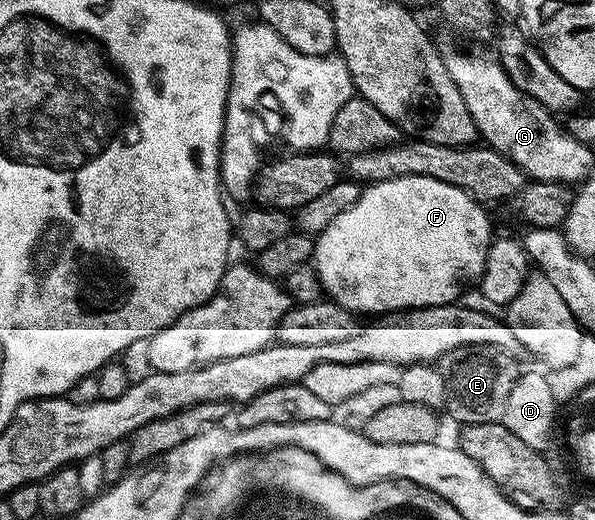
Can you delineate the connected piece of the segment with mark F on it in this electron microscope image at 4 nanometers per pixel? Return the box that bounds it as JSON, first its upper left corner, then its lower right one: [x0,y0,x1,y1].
[313,175,493,315]

